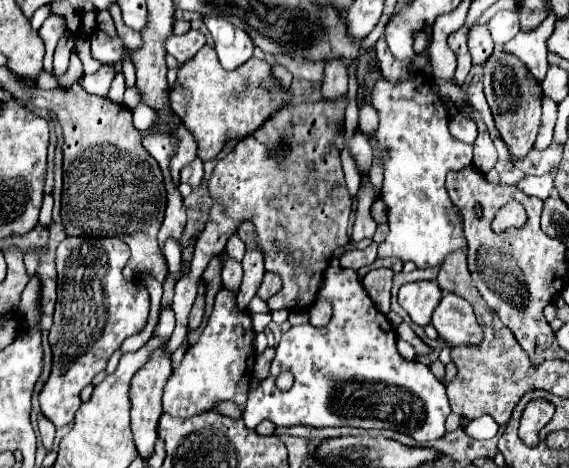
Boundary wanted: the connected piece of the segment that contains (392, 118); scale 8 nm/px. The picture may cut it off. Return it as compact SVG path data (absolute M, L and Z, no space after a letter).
M418 72L406 80L388 82L384 76L376 80L370 90L370 104L378 112L378 128L372 134L372 146L378 150L386 150L386 158L382 158L384 182L380 188L380 198L388 208L388 236L382 244L378 244L378 258L400 258L402 262L412 260L418 268L440 266L440 260L452 250L466 248L462 222L456 206L448 198L446 192L446 174L450 170L464 170L472 164L472 146L456 142L448 132L448 112L436 94L432 80Z

